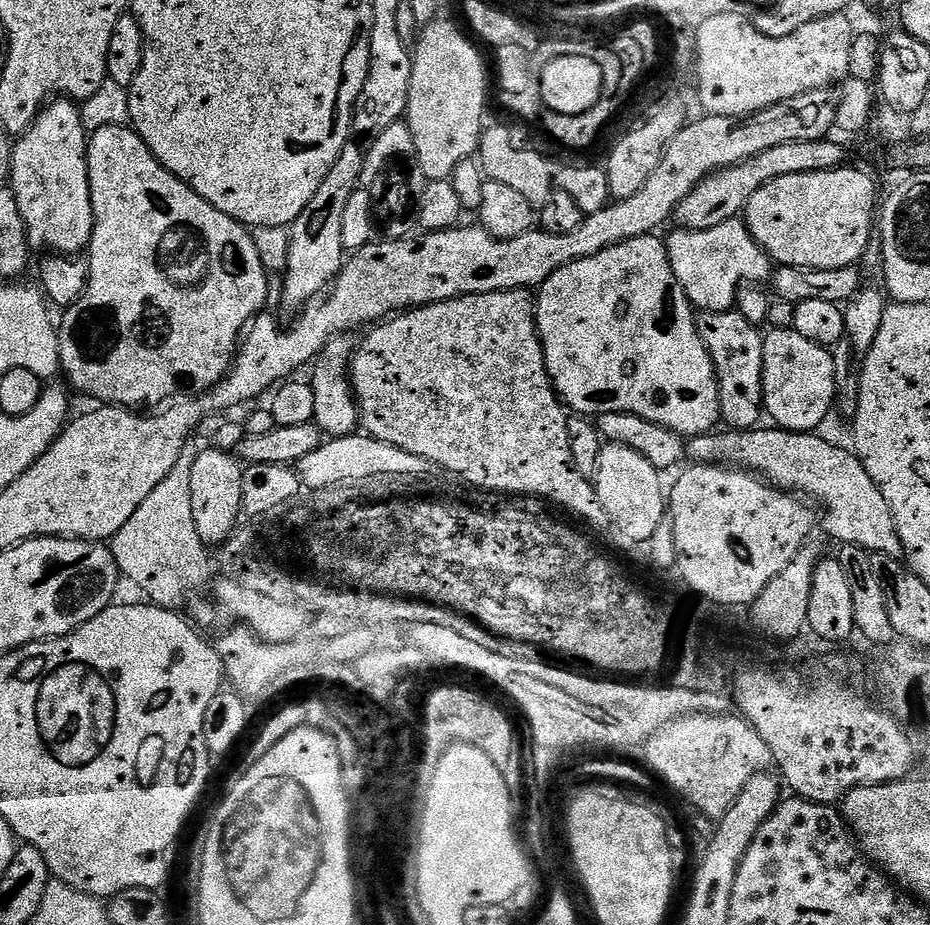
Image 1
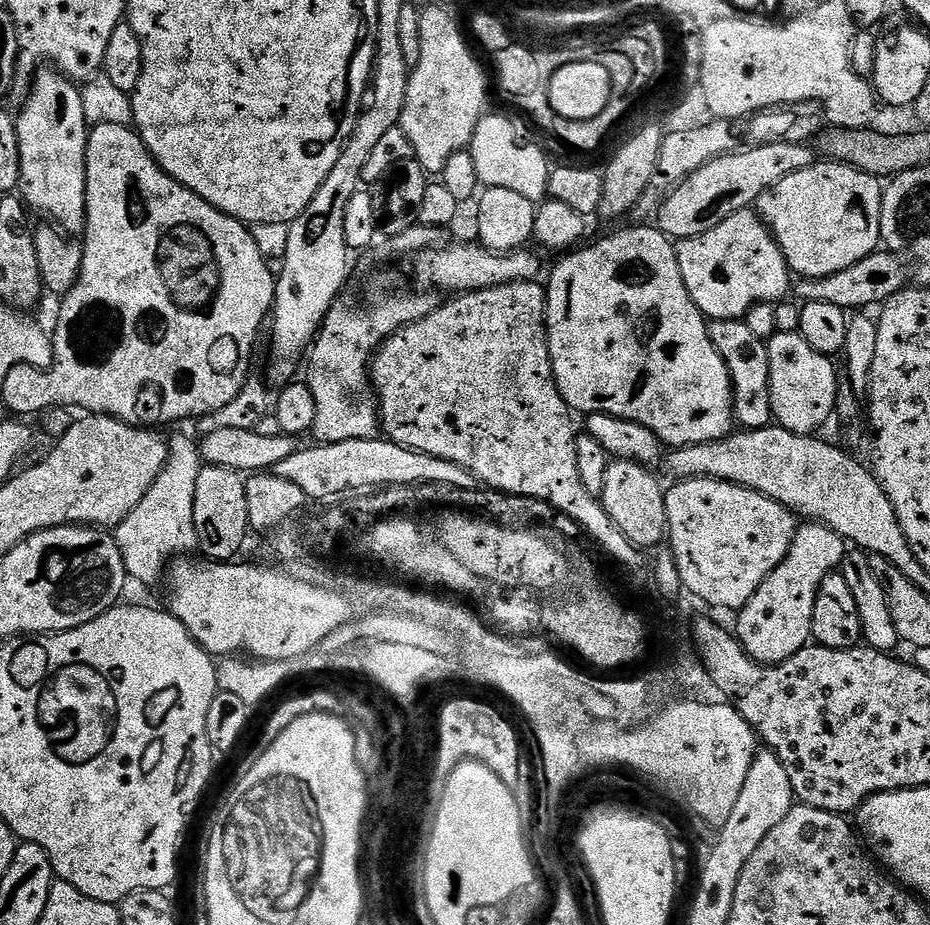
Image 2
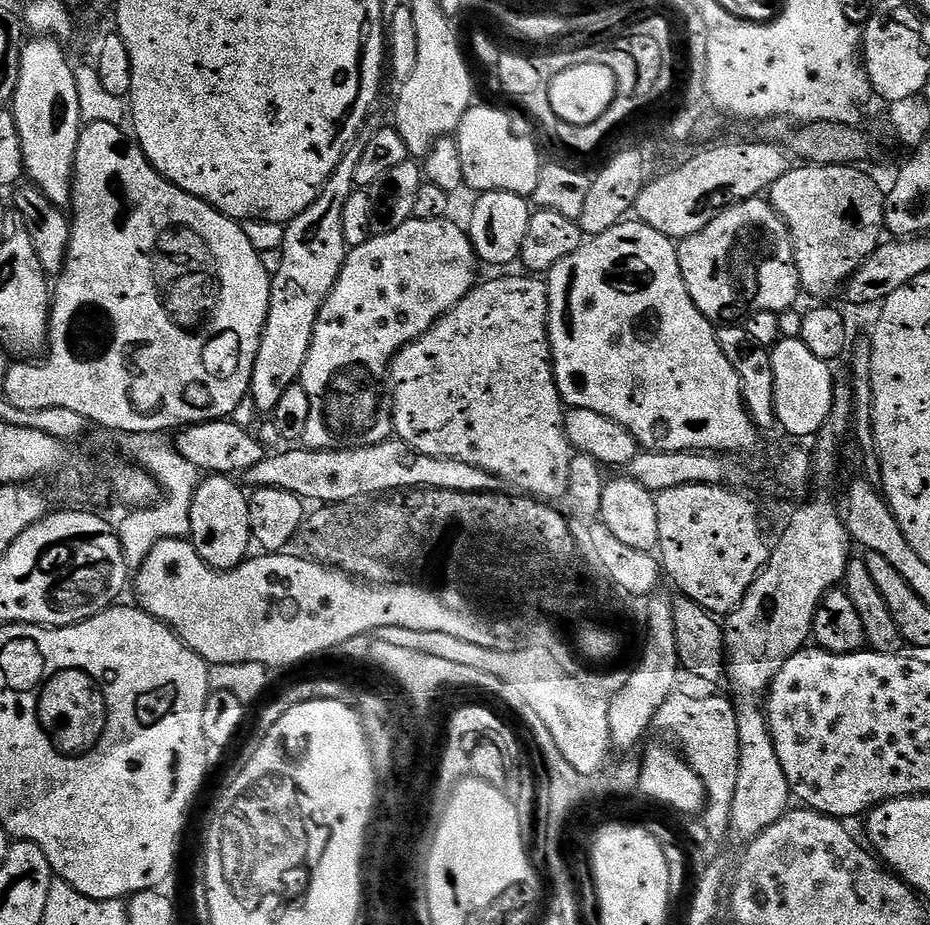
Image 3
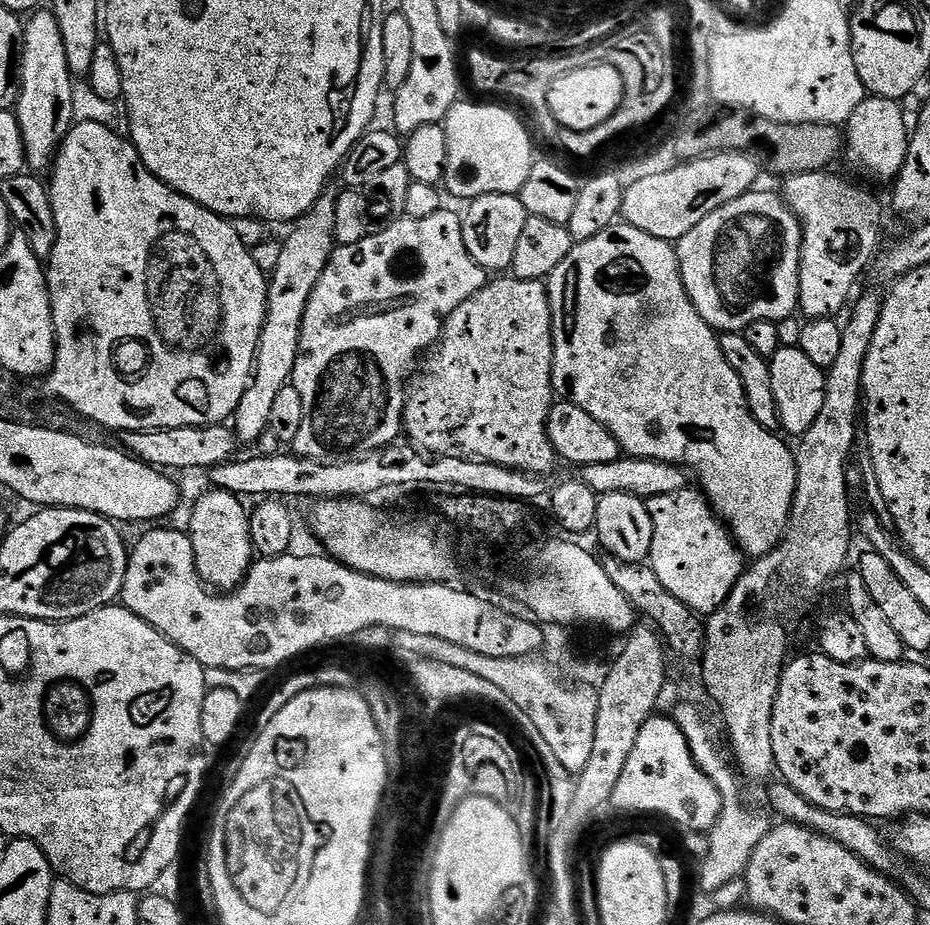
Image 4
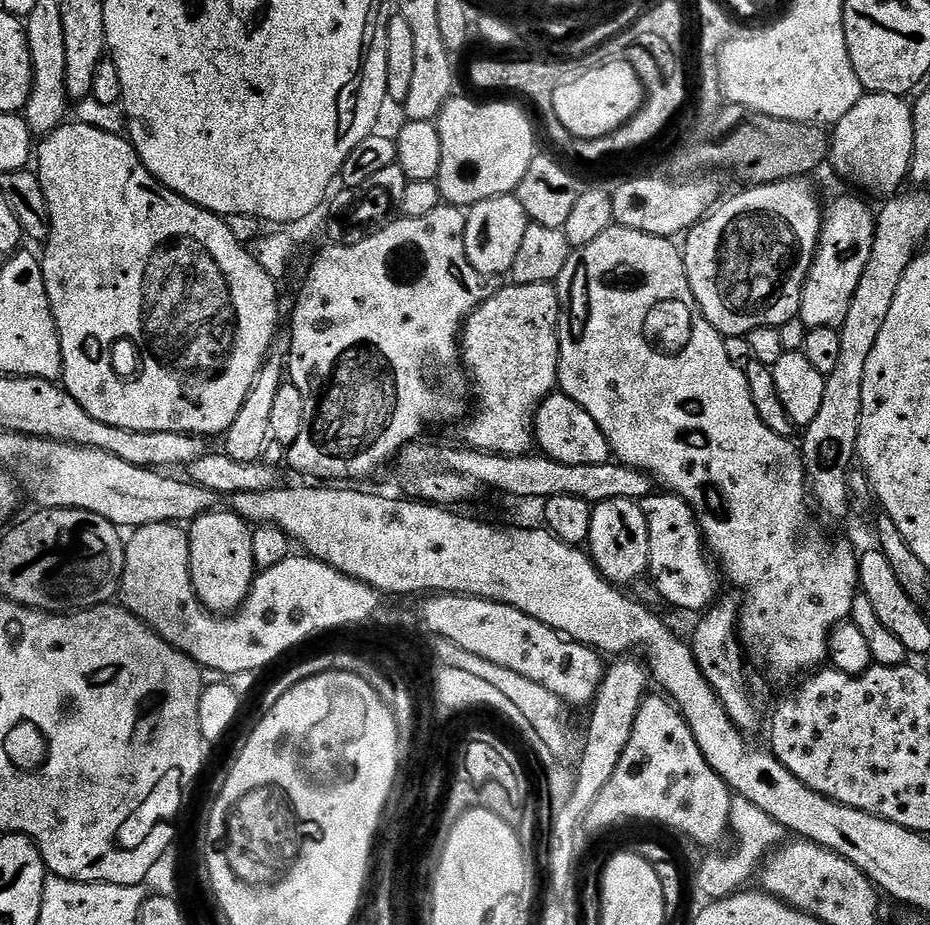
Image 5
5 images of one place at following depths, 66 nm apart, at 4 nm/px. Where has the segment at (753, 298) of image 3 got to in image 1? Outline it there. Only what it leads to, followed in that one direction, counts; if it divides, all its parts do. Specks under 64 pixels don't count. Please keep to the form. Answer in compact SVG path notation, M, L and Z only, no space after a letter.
M743 219L727 220L710 230L677 227L675 231L666 236L670 266L693 309L721 312L732 308L740 285L769 279L770 257L752 237Z

